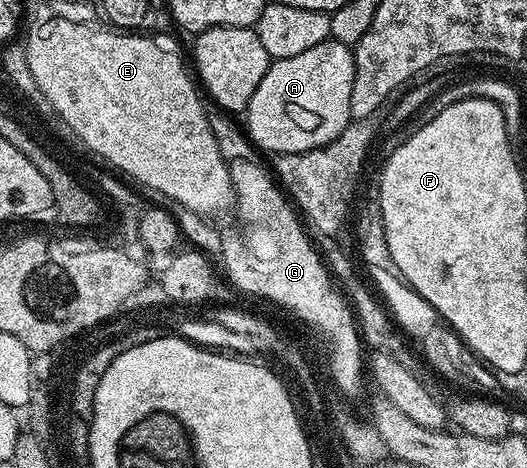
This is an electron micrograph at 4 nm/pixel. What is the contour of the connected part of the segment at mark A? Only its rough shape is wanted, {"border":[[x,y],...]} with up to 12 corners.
{"border":[[350,46],[270,64],[243,120],[269,155],[350,123]]}

